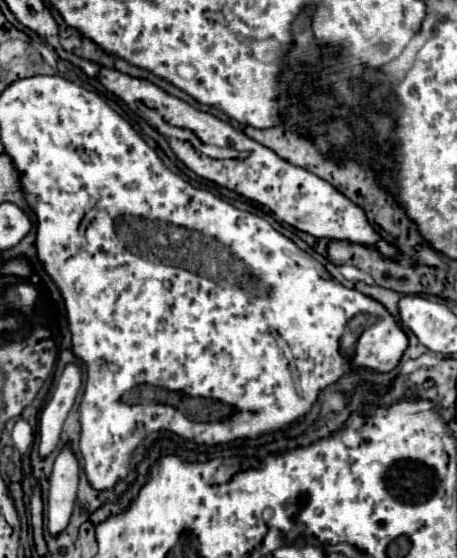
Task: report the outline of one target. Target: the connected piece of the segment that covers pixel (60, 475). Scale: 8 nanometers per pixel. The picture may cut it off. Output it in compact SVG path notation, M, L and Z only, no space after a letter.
M65 447L55 459L55 467L49 479L49 507L47 507L47 531L51 537L63 533L69 525L79 483L79 463L69 447Z

